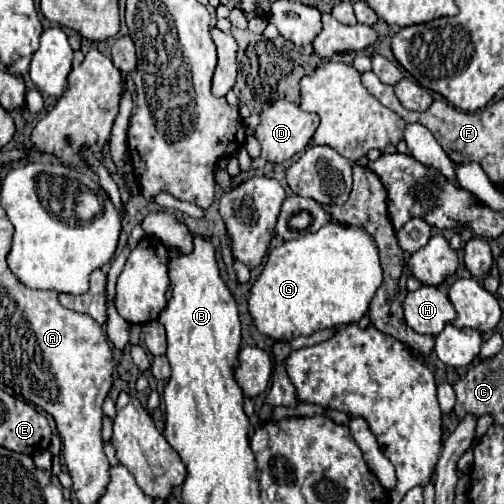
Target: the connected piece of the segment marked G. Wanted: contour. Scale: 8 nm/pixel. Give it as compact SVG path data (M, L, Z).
M330 222L318 232L284 242L268 254L266 266L250 292L250 314L256 328L272 340L294 340L332 326L358 322L382 284L374 238L362 228Z

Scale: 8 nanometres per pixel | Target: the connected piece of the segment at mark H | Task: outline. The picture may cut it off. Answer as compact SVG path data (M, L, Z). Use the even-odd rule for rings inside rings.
M420 286L418 290L408 292L402 308L406 324L420 334L436 336L456 318L452 302L436 286Z

